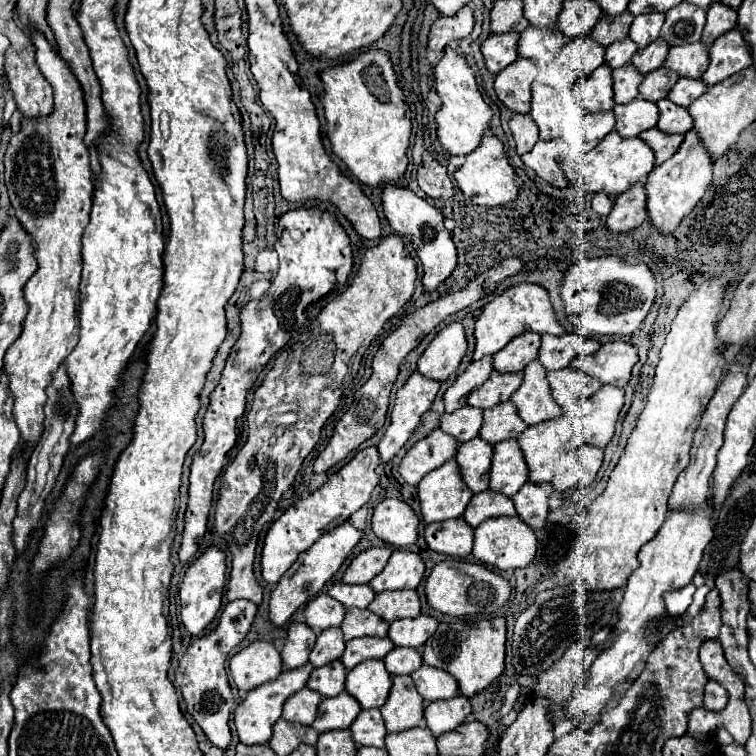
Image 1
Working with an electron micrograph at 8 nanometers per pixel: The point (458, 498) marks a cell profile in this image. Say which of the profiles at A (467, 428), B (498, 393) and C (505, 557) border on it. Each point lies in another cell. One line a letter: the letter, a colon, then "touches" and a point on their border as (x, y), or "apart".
A: apart
B: apart
C: apart

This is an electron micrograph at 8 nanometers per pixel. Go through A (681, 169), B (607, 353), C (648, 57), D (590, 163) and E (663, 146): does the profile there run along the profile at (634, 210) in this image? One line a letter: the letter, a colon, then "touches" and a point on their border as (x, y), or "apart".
A: touches (646, 200)
B: apart
C: apart
D: touches (628, 188)
E: apart

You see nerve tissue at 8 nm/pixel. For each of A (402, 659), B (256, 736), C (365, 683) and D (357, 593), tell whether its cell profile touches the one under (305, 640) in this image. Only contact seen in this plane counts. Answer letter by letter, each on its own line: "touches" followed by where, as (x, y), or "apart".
A: apart
B: touches (297, 667)
C: apart
D: apart

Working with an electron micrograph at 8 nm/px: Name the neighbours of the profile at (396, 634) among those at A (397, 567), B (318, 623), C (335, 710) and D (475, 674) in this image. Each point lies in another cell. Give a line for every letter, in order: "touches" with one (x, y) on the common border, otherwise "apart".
A: apart
B: apart
C: apart
D: touches (430, 635)

